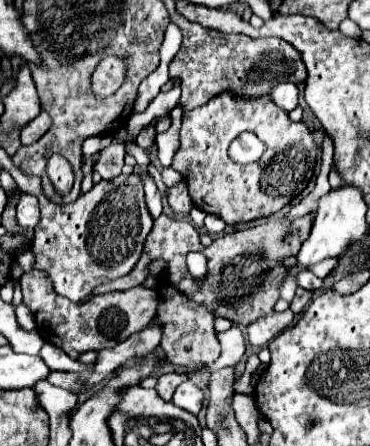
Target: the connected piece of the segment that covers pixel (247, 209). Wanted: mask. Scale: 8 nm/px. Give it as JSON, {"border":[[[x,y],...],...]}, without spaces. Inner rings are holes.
{"border":[[[226,93],[210,99],[206,105],[198,109],[184,111],[182,131],[180,131],[180,149],[174,157],[172,167],[176,171],[188,171],[190,197],[198,209],[218,215],[226,225],[240,225],[240,223],[250,223],[256,219],[270,217],[276,211],[280,211],[284,205],[288,205],[296,195],[300,195],[314,175],[316,159],[318,159],[318,145],[306,123],[290,121],[288,113],[282,111],[270,97],[236,99],[234,95]],[[244,131],[256,133],[258,139],[266,143],[266,151],[256,163],[238,165],[228,157],[228,147]]]}

